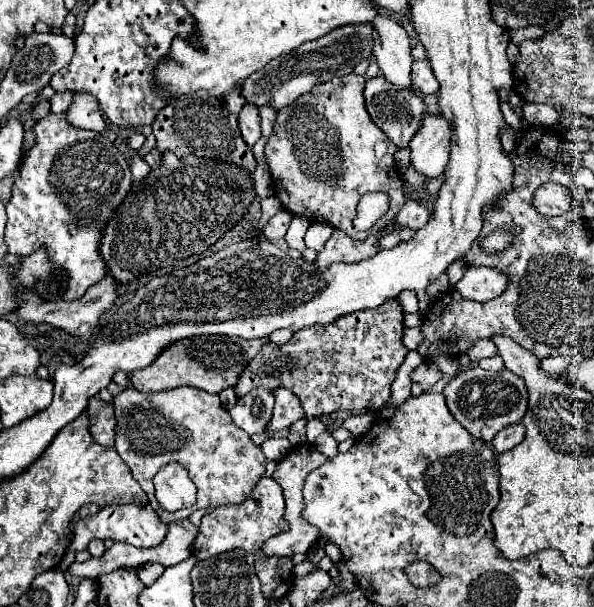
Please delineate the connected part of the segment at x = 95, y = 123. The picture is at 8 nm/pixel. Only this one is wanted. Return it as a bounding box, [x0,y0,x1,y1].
[66,92,106,132]

